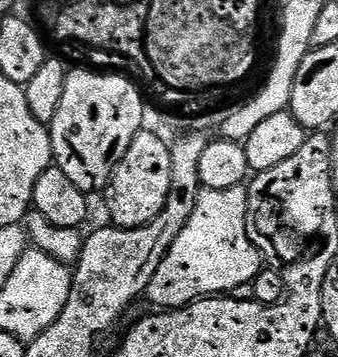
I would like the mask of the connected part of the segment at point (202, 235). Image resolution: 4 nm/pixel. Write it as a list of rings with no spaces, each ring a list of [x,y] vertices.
[[[236,185],[223,191],[202,188],[200,192],[197,202],[189,209],[189,218],[177,232],[177,237],[165,252],[165,258],[159,263],[157,274],[153,276],[149,284],[147,298],[149,297],[150,303],[158,310],[182,309],[184,305],[200,301],[203,297],[232,294],[232,289],[252,283],[263,268],[262,254],[257,252],[257,248],[247,235],[245,216],[247,215],[247,199],[249,198],[248,188],[245,185]]]

